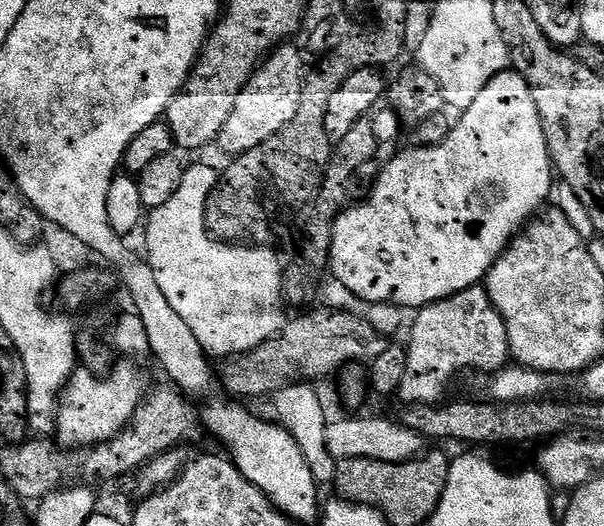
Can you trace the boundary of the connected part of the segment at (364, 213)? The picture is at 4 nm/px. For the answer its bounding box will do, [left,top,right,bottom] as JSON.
[330,68,554,308]

